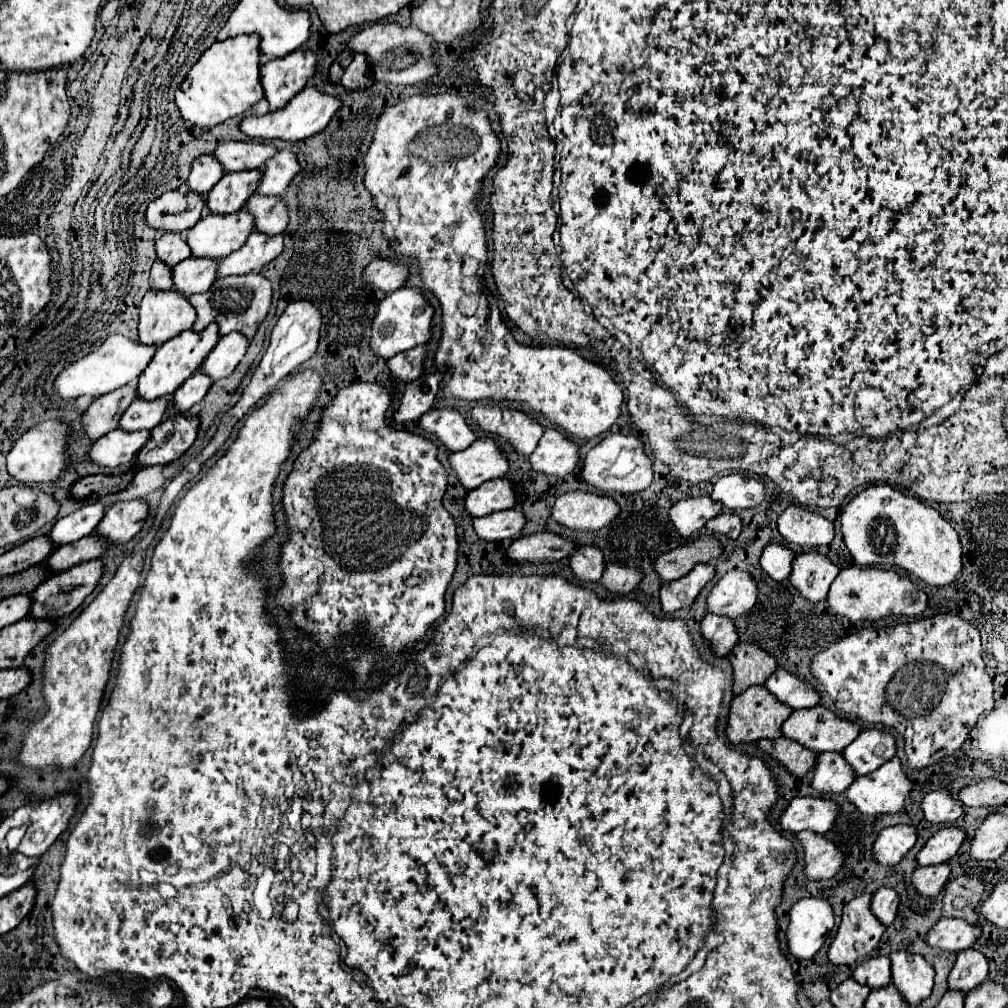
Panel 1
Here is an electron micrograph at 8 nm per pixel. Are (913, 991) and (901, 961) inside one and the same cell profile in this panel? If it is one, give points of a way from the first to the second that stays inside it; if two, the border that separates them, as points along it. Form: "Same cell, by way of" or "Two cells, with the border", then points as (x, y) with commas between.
Same cell, by way of (909, 976)

